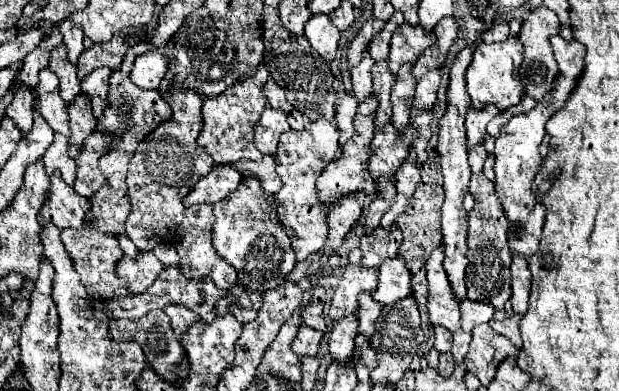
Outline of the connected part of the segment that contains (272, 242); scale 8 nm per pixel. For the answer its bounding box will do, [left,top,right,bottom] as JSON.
[213,177,297,291]

